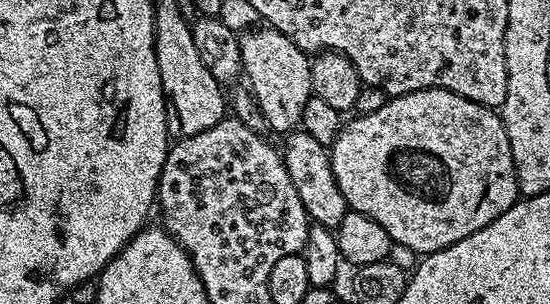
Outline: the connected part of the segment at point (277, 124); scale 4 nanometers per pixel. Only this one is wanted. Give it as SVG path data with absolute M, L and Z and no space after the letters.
M260 26L257 32L240 36L240 66L246 80L248 76L247 87L258 102L265 125L279 134L299 129L302 110L306 110L306 102L312 97L309 53L294 46L294 42L276 28Z

